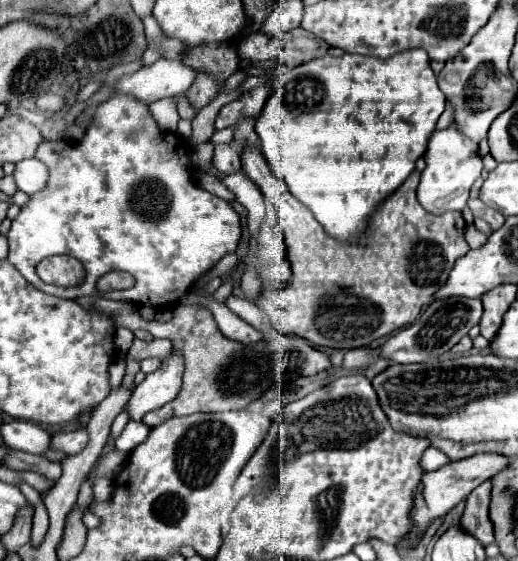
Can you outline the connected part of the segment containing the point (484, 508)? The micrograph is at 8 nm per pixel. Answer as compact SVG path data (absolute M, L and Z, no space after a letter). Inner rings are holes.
M492 479L484 481L482 485L478 485L466 501L466 509L462 515L462 529L466 529L466 533L478 537L478 541L482 541L482 545L490 545L494 541L494 525L488 517L488 507L490 507L490 489L492 489Z

